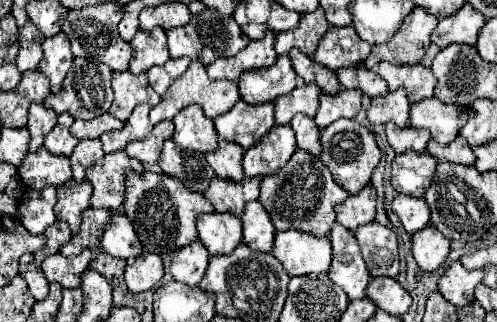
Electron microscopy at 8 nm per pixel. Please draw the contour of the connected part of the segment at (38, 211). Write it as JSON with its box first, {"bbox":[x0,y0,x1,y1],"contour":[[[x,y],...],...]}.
{"bbox":[17,188,57,234],"contour":[[[43,188],[43,190],[27,190],[21,202],[17,204],[21,212],[21,224],[31,234],[43,234],[47,226],[51,226],[57,216],[53,212],[55,208],[55,188]]]}

